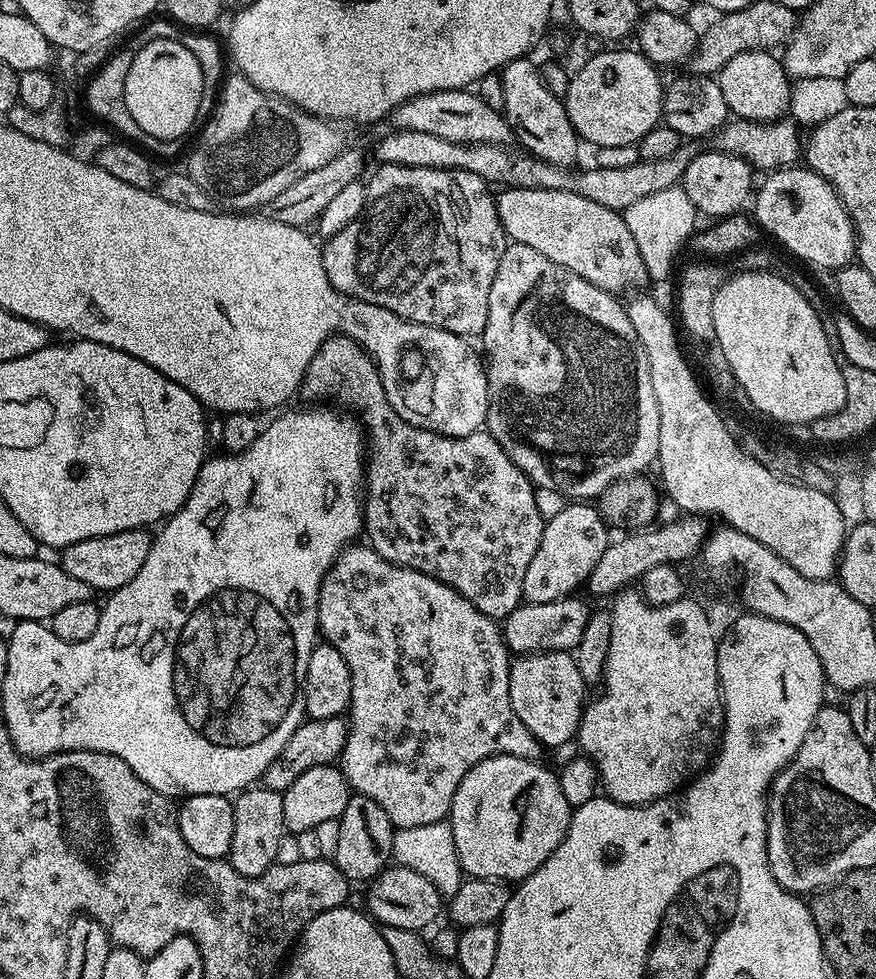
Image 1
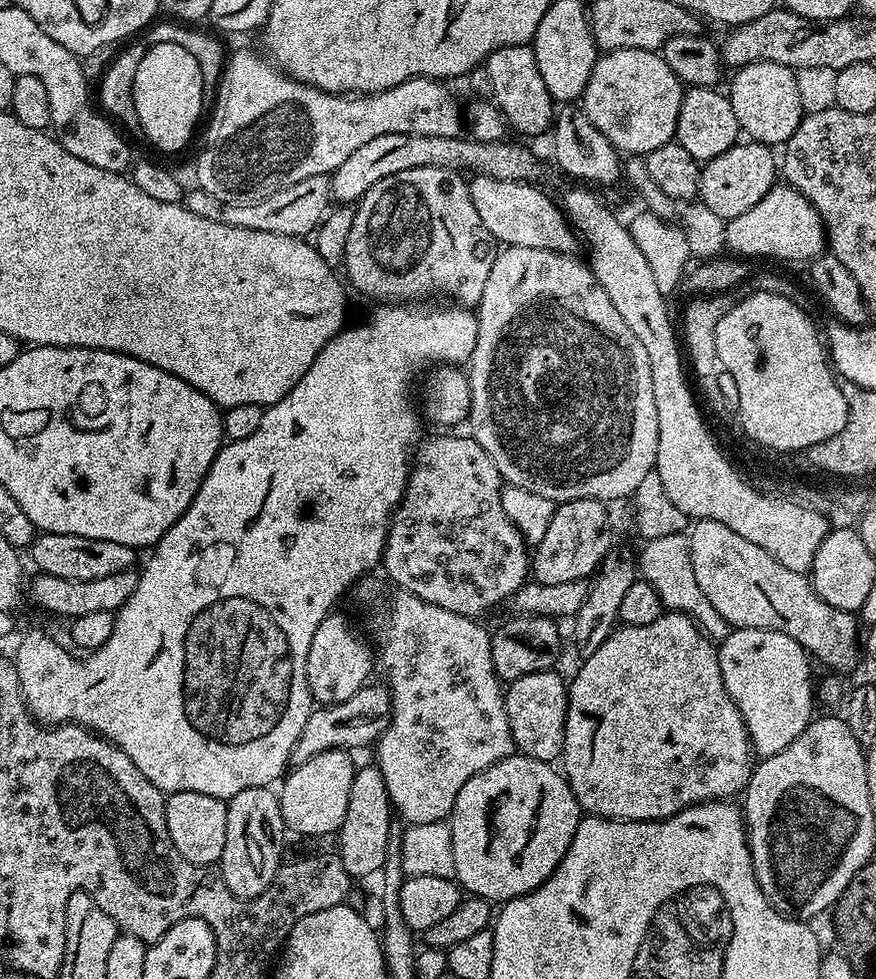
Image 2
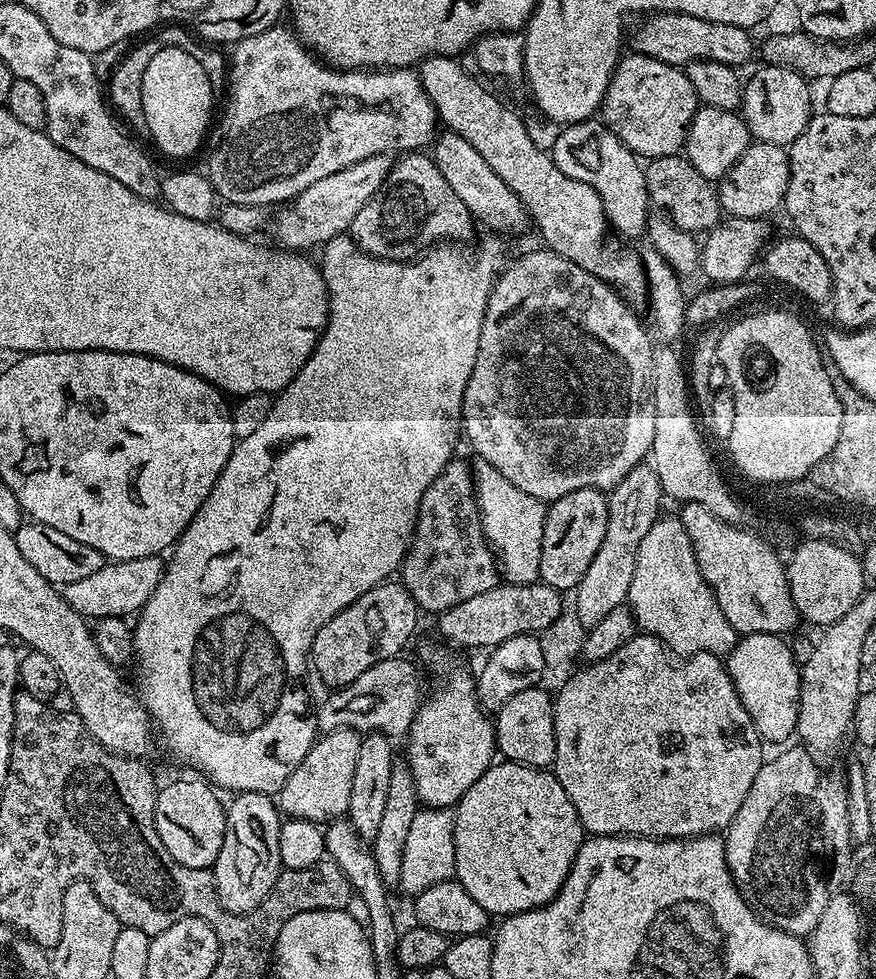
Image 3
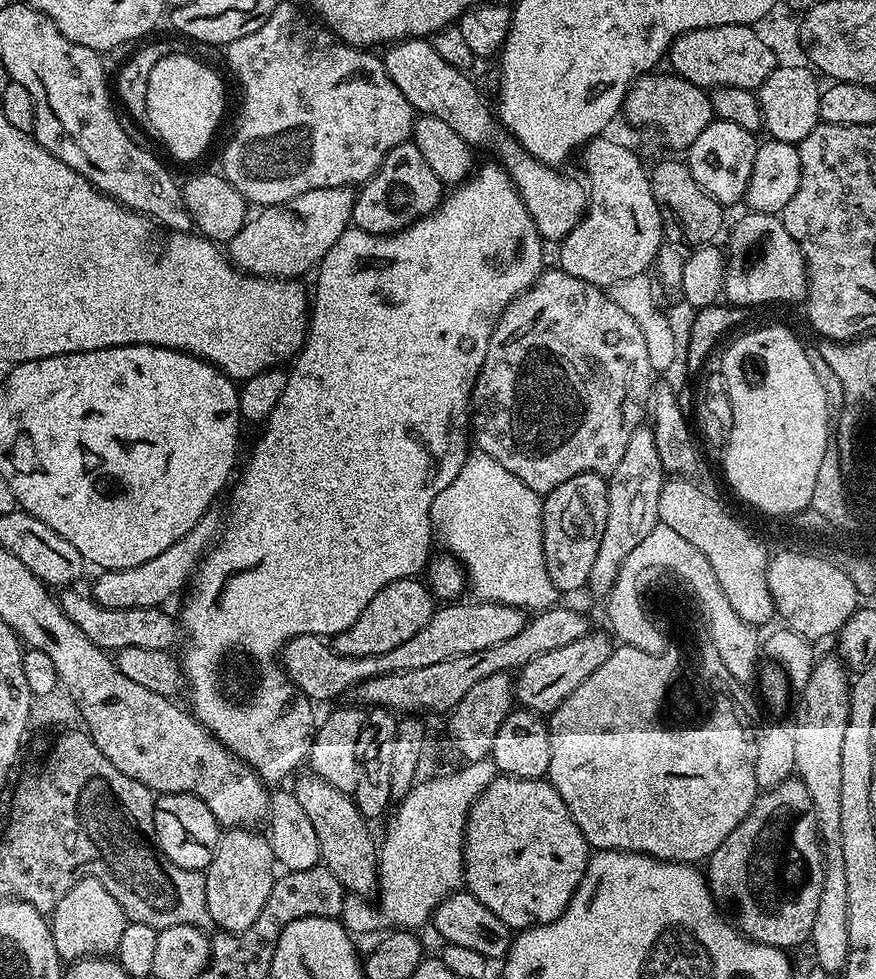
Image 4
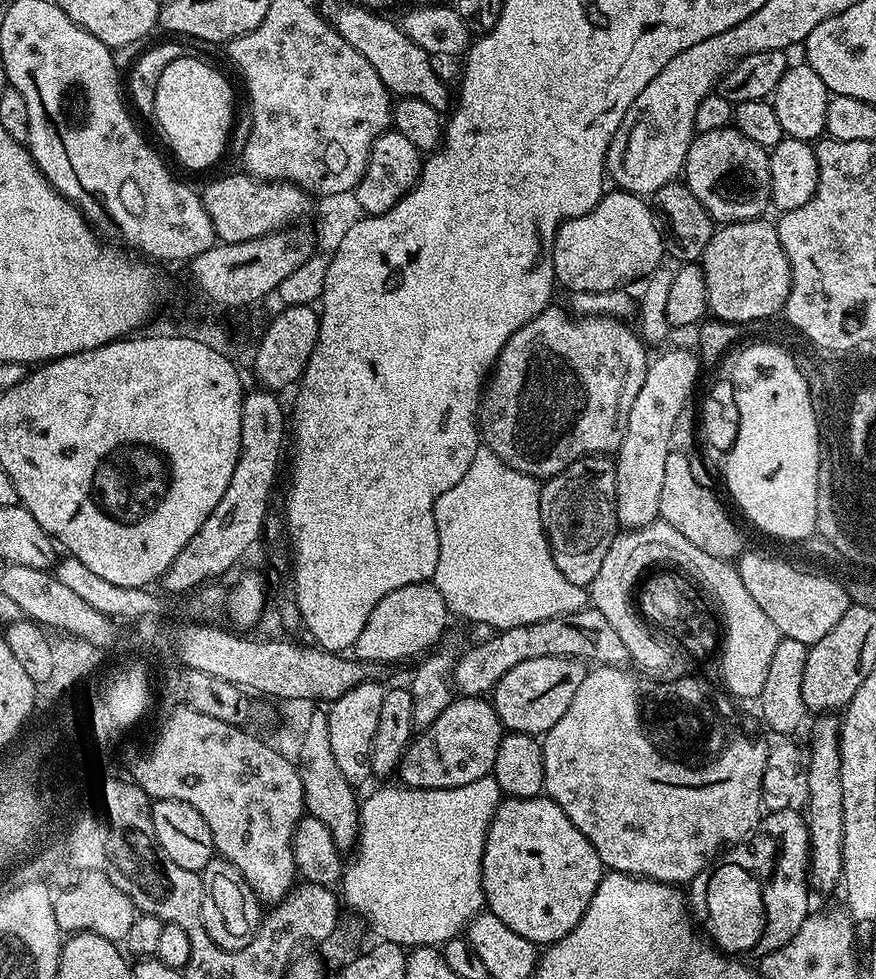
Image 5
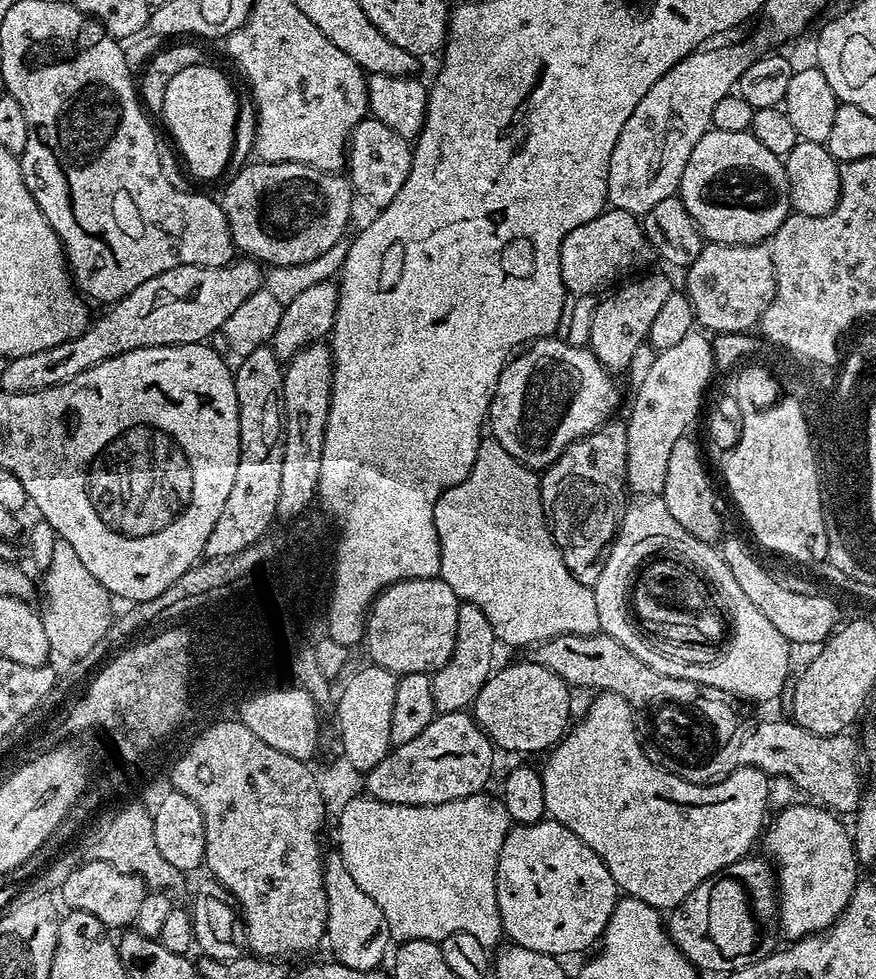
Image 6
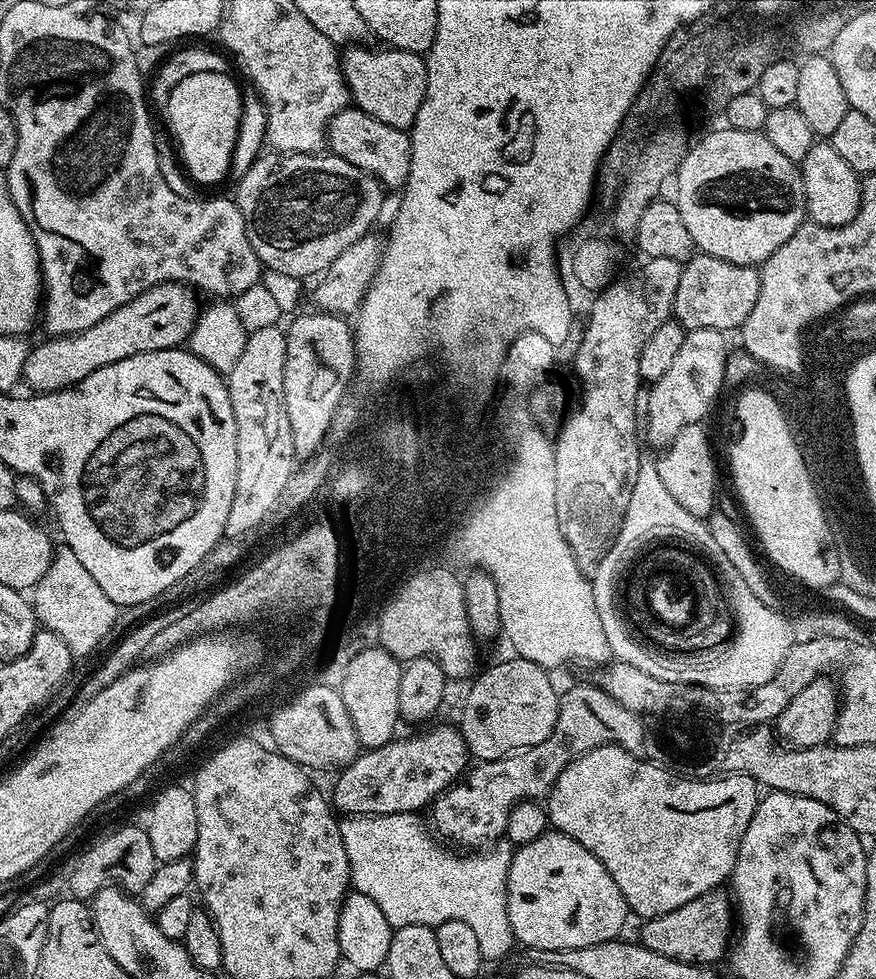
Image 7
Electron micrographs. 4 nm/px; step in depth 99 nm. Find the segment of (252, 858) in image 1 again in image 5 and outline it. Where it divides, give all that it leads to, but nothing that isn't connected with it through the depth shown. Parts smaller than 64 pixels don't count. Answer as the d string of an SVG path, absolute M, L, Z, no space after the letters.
M214 858L204 867L202 873L206 903L204 905L204 925L206 934L222 946L222 950L242 950L242 946L250 946L261 919L262 901L257 898L256 891L248 884L248 879L230 861Z

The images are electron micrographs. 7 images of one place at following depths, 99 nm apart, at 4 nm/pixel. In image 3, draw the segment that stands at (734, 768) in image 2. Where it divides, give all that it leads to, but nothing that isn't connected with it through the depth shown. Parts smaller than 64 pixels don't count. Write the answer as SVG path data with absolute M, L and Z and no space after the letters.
M638 634L626 646L618 646L614 654L602 658L596 663L589 663L586 668L576 670L569 680L554 696L554 730L556 735L556 762L554 774L558 782L562 782L562 790L574 802L574 810L578 810L580 824L585 833L592 836L651 836L653 838L667 838L682 840L690 836L716 834L727 829L729 822L738 814L738 806L746 794L750 794L750 785L754 783L754 774L764 764L766 753L760 732L754 726L746 706L742 706L740 695L732 685L725 661L709 652L695 652L687 657L677 668L668 665L670 659L664 644L658 637Z

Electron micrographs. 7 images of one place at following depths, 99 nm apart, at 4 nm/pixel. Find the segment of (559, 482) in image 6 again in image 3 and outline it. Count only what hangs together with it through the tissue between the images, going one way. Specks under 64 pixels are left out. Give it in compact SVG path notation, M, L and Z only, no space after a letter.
M601 489L574 490L551 501L544 514L540 580L557 590L575 590L590 562L594 562L594 554L598 554L598 546L602 546L602 538L606 538L607 521L608 496Z

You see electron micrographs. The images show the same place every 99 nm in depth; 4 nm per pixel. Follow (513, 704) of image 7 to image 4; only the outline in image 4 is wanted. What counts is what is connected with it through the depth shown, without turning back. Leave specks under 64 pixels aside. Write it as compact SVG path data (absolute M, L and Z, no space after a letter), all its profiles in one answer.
M589 630L582 638L575 639L569 645L547 651L525 664L514 680L515 699L529 711L537 714L552 713L594 670L598 670L610 658L614 640L607 631L604 632Z

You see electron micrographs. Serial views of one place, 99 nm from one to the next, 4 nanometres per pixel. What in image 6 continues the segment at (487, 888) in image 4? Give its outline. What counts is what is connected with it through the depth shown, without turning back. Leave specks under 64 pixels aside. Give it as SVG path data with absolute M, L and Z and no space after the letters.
M551 818L509 827L498 854L496 893L504 936L513 944L526 946L526 950L538 950L557 958L580 952L591 944L593 947L603 935L618 899L616 883L602 858L598 858L578 834L566 830L566 826Z

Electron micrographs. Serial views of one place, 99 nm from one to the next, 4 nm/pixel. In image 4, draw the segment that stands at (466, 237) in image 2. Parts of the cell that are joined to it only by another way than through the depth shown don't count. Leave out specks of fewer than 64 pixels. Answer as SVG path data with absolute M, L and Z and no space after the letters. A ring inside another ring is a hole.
M411 142L394 146L390 154L380 163L380 169L364 181L356 192L352 207L352 224L367 232L391 234L400 232L416 220L429 216L440 205L442 185L440 179L426 166L422 150ZM441 191L441 192L440 192Z

